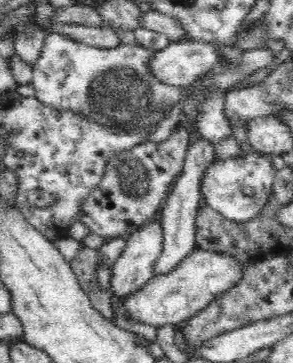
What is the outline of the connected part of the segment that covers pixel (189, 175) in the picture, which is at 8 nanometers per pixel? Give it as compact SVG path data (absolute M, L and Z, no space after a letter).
M196 135L190 141L187 154L185 156L182 174L174 183L173 191L166 197L165 202L159 211L161 223L164 231L164 244L160 257L153 265L152 277L161 276L173 272L179 262L196 248L196 216L199 212L199 201L202 198L202 179L207 168L214 162L214 149L207 140L203 140L200 135Z

